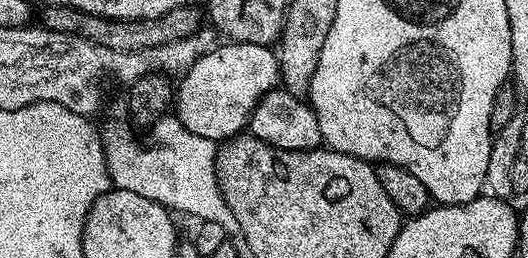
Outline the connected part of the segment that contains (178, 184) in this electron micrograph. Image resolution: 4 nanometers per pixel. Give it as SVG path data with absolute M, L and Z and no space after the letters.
M166 116L162 121L162 140L158 145L157 163L164 167L160 180L152 184L152 198L162 203L167 210L182 214L191 214L194 220L205 220L212 224L220 224L227 235L238 234L236 216L222 199L218 187L218 173L214 161L218 155L218 146L212 139L202 139L193 132L188 132L184 124L175 116Z

